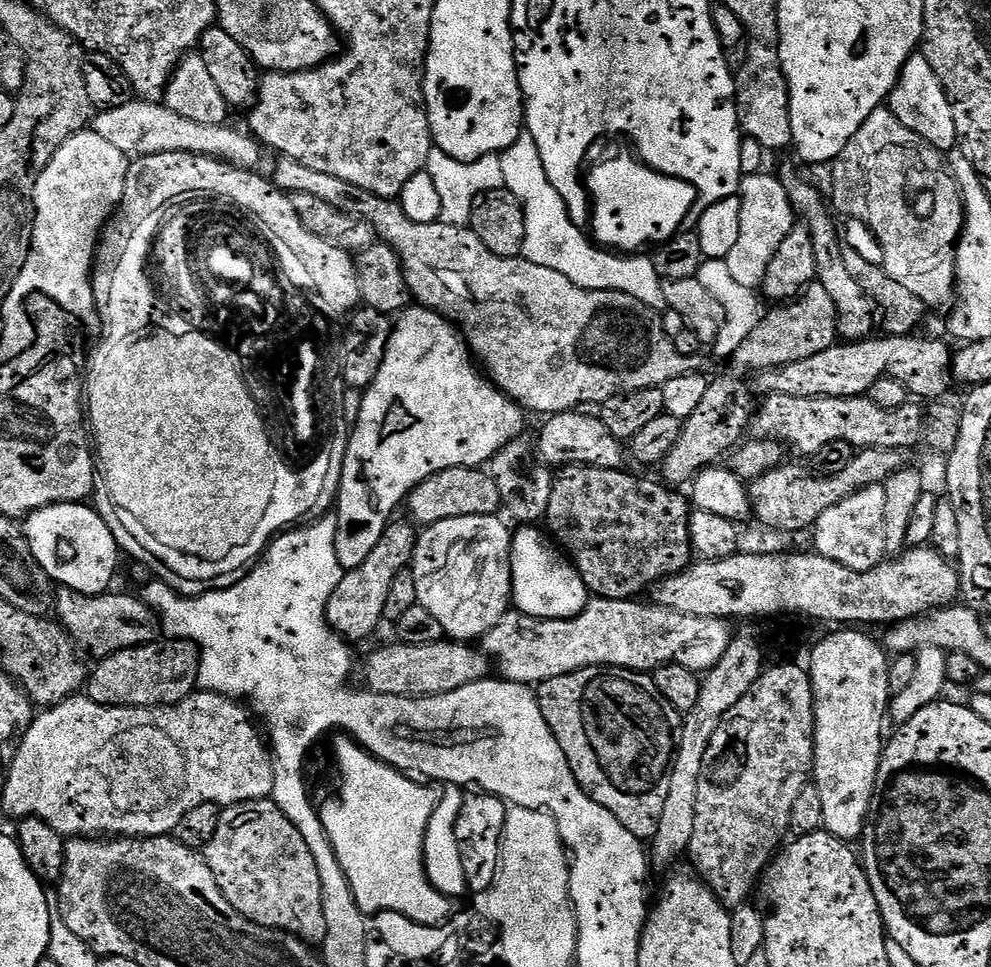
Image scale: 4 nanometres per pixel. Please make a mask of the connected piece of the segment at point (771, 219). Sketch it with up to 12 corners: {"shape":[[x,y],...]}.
{"shape":[[779,179],[739,181],[730,275],[759,289],[794,224]]}

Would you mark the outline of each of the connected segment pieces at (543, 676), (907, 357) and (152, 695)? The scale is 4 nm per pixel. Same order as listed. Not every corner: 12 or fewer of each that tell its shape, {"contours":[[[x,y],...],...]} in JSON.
{"contours":[[[589,599],[574,618],[509,610],[483,636],[503,679],[583,668],[703,674],[727,620]],[[928,336],[837,342],[755,373],[761,397],[867,396],[883,376],[936,402],[953,349]],[[161,638],[88,673],[89,700],[165,708],[197,691],[200,649]]]}

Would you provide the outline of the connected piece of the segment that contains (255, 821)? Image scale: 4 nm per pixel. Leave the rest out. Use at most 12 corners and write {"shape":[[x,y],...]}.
{"shape":[[276,801],[225,807],[202,852],[250,922],[323,945],[318,862]]}

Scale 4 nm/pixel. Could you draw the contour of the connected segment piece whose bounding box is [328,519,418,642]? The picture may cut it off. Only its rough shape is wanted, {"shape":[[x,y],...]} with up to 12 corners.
{"shape":[[389,523],[330,594],[328,625],[349,642],[382,624],[418,532]]}

